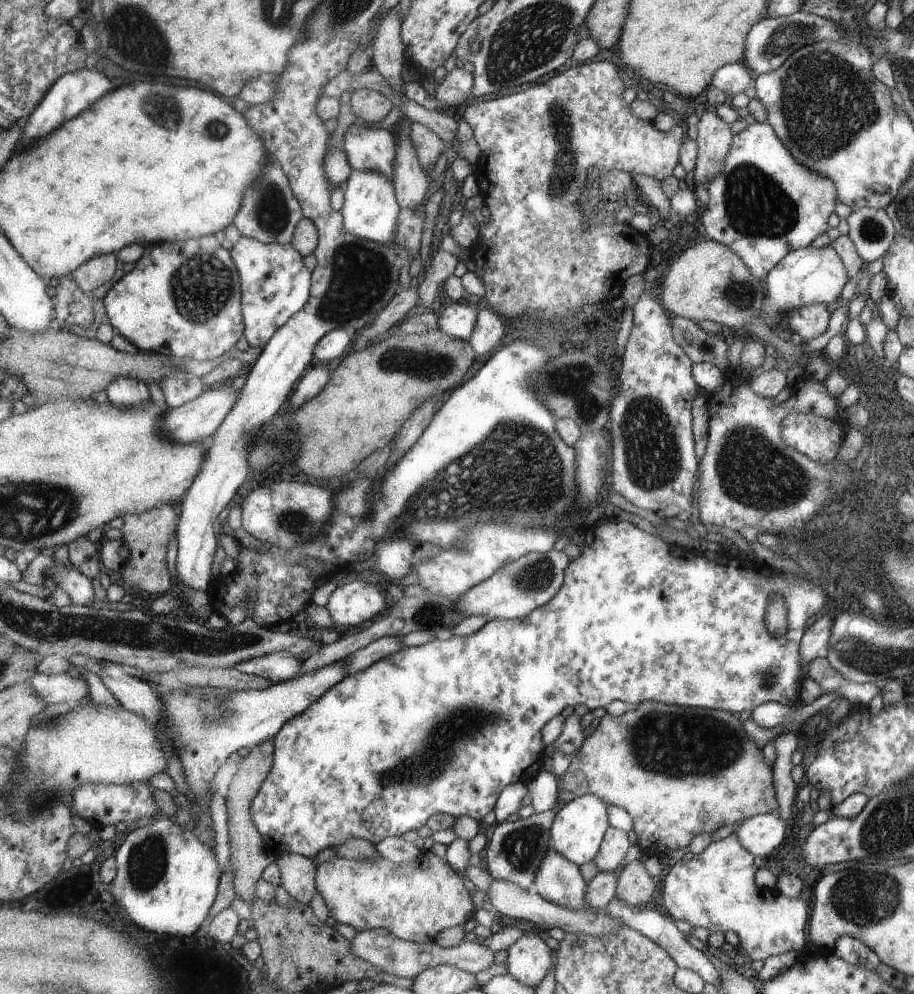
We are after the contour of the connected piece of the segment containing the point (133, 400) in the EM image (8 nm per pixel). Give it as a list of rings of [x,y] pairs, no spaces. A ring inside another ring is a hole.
[[[122,376],[116,382],[110,384],[107,393],[111,402],[116,406],[144,406],[146,400],[151,400],[148,385],[138,378]]]

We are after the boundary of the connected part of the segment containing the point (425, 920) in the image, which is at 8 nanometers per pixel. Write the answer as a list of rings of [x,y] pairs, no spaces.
[[[423,849],[416,859],[400,864],[380,856],[374,860],[360,861],[335,857],[317,865],[316,887],[330,910],[330,916],[337,922],[352,926],[357,932],[386,929],[397,938],[409,942],[434,942],[436,934],[442,930],[465,924],[474,910],[462,878],[452,870],[445,858],[439,858],[432,850]]]

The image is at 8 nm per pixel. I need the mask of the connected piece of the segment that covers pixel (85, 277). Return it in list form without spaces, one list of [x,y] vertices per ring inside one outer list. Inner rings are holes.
[[[107,253],[96,256],[75,271],[74,278],[84,292],[92,294],[96,288],[104,286],[118,274],[120,261],[119,254]]]

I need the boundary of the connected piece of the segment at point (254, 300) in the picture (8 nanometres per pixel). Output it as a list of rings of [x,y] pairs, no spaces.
[[[242,236],[238,242],[229,245],[230,250],[235,256],[236,265],[239,266],[240,277],[243,278],[243,312],[244,312],[244,325],[246,326],[246,331],[244,332],[244,338],[248,341],[250,346],[254,348],[264,348],[267,344],[275,337],[275,333],[279,331],[284,324],[287,324],[288,320],[292,318],[296,313],[298,313],[304,307],[304,304],[307,304],[307,301],[311,297],[310,291],[310,270],[304,266],[304,257],[300,255],[298,249],[295,249],[295,246],[290,244],[268,244],[262,243],[254,238],[246,238]]]

